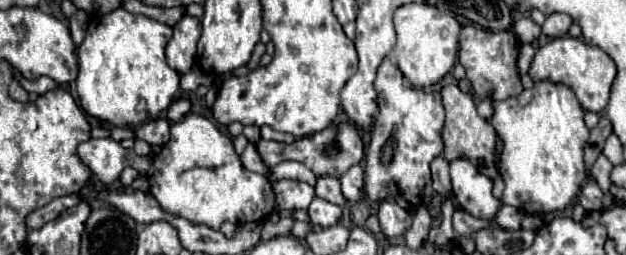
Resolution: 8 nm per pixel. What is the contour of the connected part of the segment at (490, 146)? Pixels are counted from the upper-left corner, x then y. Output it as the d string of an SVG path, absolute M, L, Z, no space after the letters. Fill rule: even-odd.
M445 85L441 89L441 95L443 95L445 111L447 111L445 127L443 127L443 141L445 141L443 157L447 161L455 161L455 159L459 159L463 155L469 155L469 161L475 167L479 167L479 171L483 175L487 175L489 179L495 179L499 175L497 163L495 163L495 143L497 143L495 129L491 127L491 123L487 119L481 119L477 115L473 97L469 93L463 93L457 85Z

